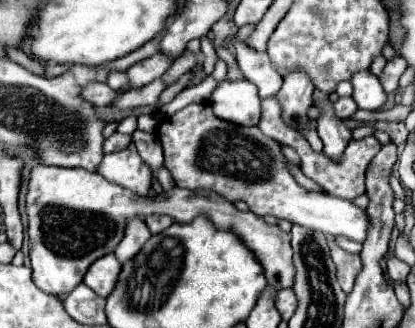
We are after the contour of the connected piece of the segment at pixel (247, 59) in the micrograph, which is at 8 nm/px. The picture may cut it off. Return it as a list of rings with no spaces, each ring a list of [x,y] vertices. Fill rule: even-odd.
[[[238,42],[234,46],[234,56],[244,78],[258,86],[260,98],[274,96],[282,88],[282,76],[272,68],[272,62],[266,52],[256,52],[244,42]]]

